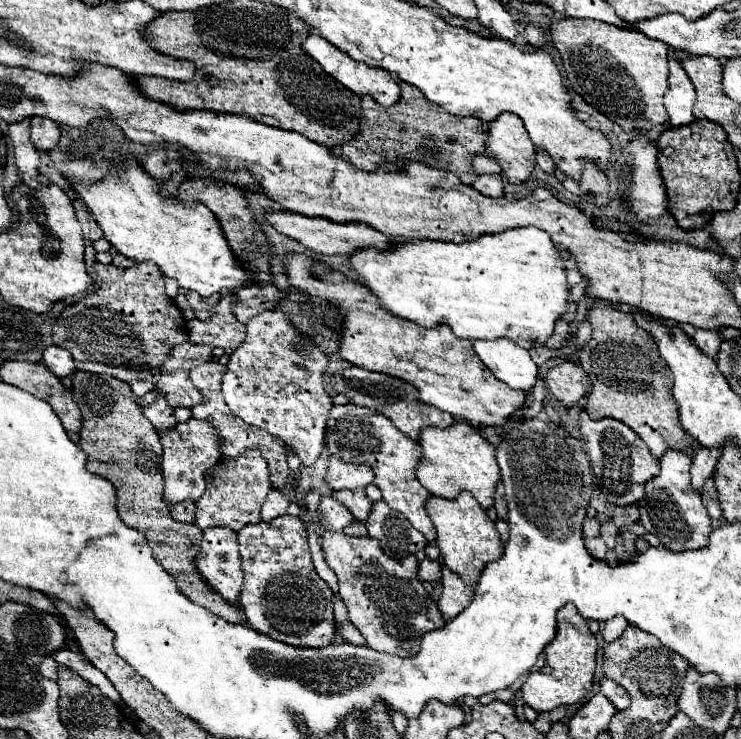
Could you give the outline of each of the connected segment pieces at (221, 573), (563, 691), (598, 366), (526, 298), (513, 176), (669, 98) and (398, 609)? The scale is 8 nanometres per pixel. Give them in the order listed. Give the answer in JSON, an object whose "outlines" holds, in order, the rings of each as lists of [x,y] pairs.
{"outlines":[[[[207,528],[197,554],[197,568],[211,588],[227,602],[239,602],[243,572],[237,550],[237,532],[229,528]]],[[[567,604],[557,614],[557,634],[545,648],[547,664],[553,670],[549,674],[533,672],[521,692],[526,704],[535,712],[550,712],[558,706],[569,706],[583,700],[587,692],[593,688],[593,674],[595,674],[595,652],[597,640],[587,626],[587,620],[577,612],[573,604]]],[[[599,304],[591,310],[591,324],[603,326],[603,330],[595,332],[581,350],[581,366],[593,384],[593,392],[585,402],[587,414],[593,420],[615,418],[627,424],[649,446],[655,458],[661,458],[669,448],[693,454],[697,450],[695,440],[681,430],[677,402],[673,402],[671,394],[673,376],[669,374],[665,360],[657,354],[653,336],[641,330],[629,314],[619,312],[609,304]]],[[[537,226],[511,228],[501,234],[483,234],[477,240],[463,244],[419,240],[393,246],[387,252],[369,248],[353,252],[349,258],[355,274],[379,298],[385,310],[423,328],[447,324],[455,336],[469,340],[509,338],[527,350],[533,346],[545,346],[547,338],[553,334],[555,322],[567,312],[571,302],[565,260],[549,234]]],[[[505,112],[489,124],[487,150],[511,184],[525,182],[535,168],[535,146],[517,114]]],[[[675,56],[669,58],[669,90],[663,96],[663,104],[671,126],[677,128],[695,120],[691,114],[691,108],[695,104],[695,90]]],[[[311,488],[305,494],[305,506],[319,526],[319,544],[325,552],[325,560],[339,578],[339,594],[347,606],[351,624],[363,634],[369,648],[377,652],[389,652],[395,656],[411,658],[421,646],[421,638],[445,626],[445,618],[437,608],[437,602],[427,594],[423,582],[417,578],[419,562],[417,558],[395,560],[389,558],[375,538],[349,538],[343,532],[333,532],[323,526],[319,516],[321,492]]]]}

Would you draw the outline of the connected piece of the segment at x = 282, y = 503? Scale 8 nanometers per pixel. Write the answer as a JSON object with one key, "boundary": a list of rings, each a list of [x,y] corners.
{"boundary":[[[271,490],[267,494],[267,500],[263,504],[263,510],[261,510],[261,518],[263,520],[273,520],[275,516],[283,516],[287,512],[287,506],[291,504],[291,500],[287,498],[287,494],[283,492],[277,492],[277,490]]]}

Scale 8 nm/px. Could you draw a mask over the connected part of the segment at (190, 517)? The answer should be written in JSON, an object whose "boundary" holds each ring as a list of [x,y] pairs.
{"boundary":[[[177,502],[177,506],[171,506],[171,516],[177,522],[195,522],[195,502]]]}

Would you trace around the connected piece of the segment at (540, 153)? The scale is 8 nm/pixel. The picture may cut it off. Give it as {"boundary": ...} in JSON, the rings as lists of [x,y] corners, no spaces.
{"boundary":[[[537,150],[537,166],[547,172],[547,174],[553,174],[555,172],[555,164],[553,160],[549,158],[549,154],[545,154],[545,150]]]}

